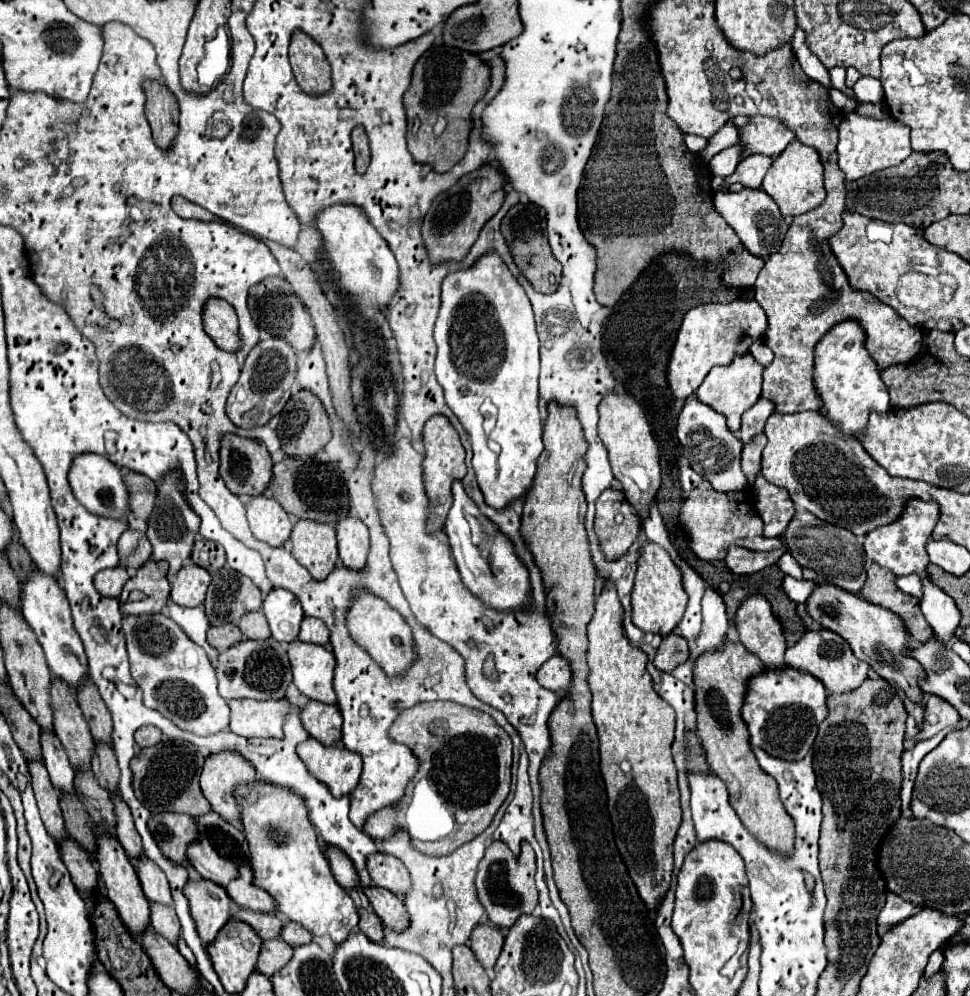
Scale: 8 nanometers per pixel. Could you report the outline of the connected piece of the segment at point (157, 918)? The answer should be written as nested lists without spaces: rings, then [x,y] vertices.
[[[150,903],[150,911],[152,911],[150,921],[154,931],[176,947],[180,939],[180,921],[176,919],[176,911],[172,911],[172,907],[164,907],[158,903]]]

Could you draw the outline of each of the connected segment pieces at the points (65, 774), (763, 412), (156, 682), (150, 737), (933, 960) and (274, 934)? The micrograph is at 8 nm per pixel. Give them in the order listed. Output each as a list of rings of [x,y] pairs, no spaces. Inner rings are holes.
[[[42,733],[40,743],[44,753],[44,765],[48,769],[52,785],[62,793],[74,793],[74,769],[58,737],[54,733]]]
[[[760,399],[756,405],[752,405],[744,415],[742,415],[742,427],[740,427],[740,441],[750,443],[756,435],[764,431],[766,419],[774,411],[774,405],[768,399]]]
[[[154,613],[154,615],[128,615],[122,619],[122,629],[126,635],[128,655],[130,655],[130,671],[136,679],[138,687],[144,693],[144,705],[150,709],[160,711],[164,717],[168,717],[174,725],[178,725],[184,731],[196,733],[196,735],[212,735],[218,731],[224,731],[230,723],[230,709],[228,703],[218,693],[218,679],[216,669],[206,657],[206,651],[192,643],[188,635],[166,615]]]
[[[146,725],[146,727],[140,727],[140,729],[136,731],[134,739],[136,739],[138,747],[146,749],[146,747],[152,747],[152,745],[160,743],[160,735],[162,735],[160,729],[156,729],[154,725]]]
[[[938,949],[934,955],[930,955],[930,961],[926,965],[926,971],[924,971],[924,977],[930,979],[934,973],[938,973],[942,967],[942,949]]]
[[[240,909],[238,911],[238,919],[248,923],[250,927],[254,927],[254,931],[266,941],[266,939],[278,939],[280,931],[284,929],[284,923],[270,913],[258,913],[258,911],[250,911],[250,909]]]

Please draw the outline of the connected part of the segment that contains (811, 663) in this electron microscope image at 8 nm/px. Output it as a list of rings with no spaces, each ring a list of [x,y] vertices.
[[[828,629],[806,631],[804,637],[794,647],[788,647],[786,649],[786,667],[800,669],[804,673],[814,675],[816,679],[822,681],[828,695],[854,691],[856,687],[862,685],[862,681],[868,679],[868,669],[870,669],[870,665],[866,661],[860,661],[854,657],[850,645],[840,635],[836,635],[834,631],[828,631]]]

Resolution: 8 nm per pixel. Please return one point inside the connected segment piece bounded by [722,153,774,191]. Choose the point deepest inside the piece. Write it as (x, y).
(751, 170)

